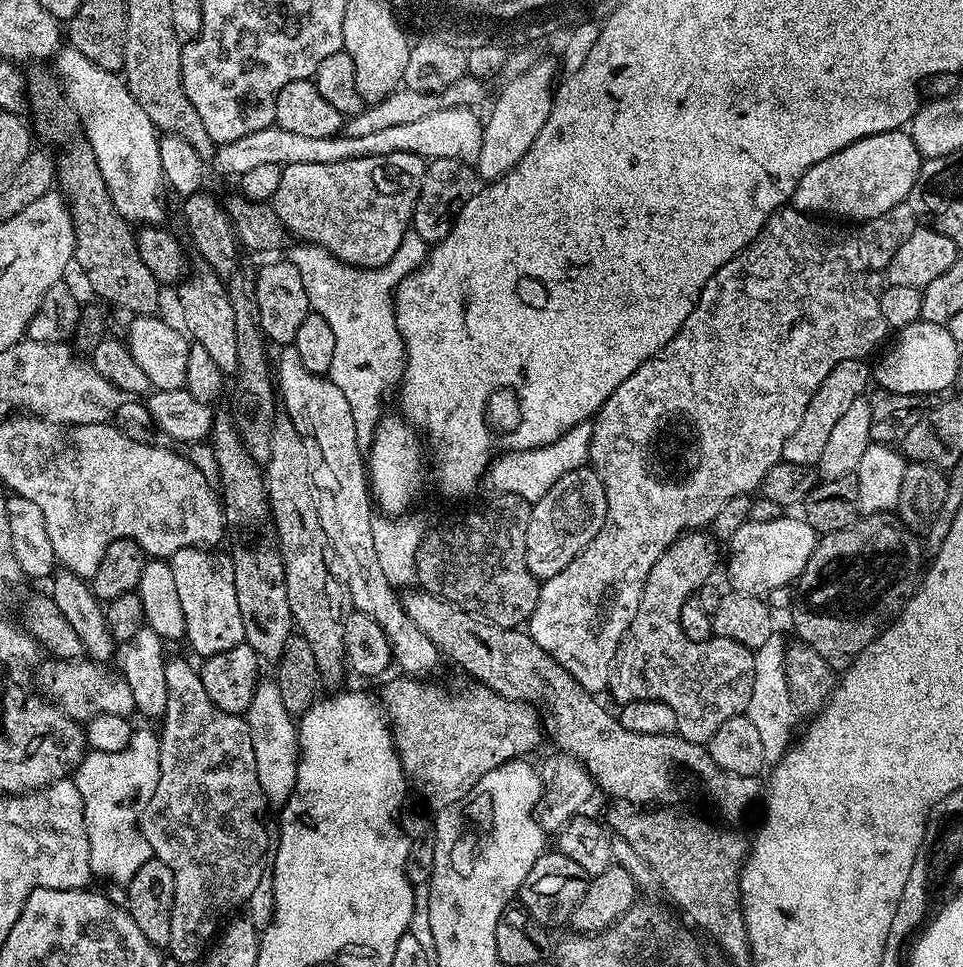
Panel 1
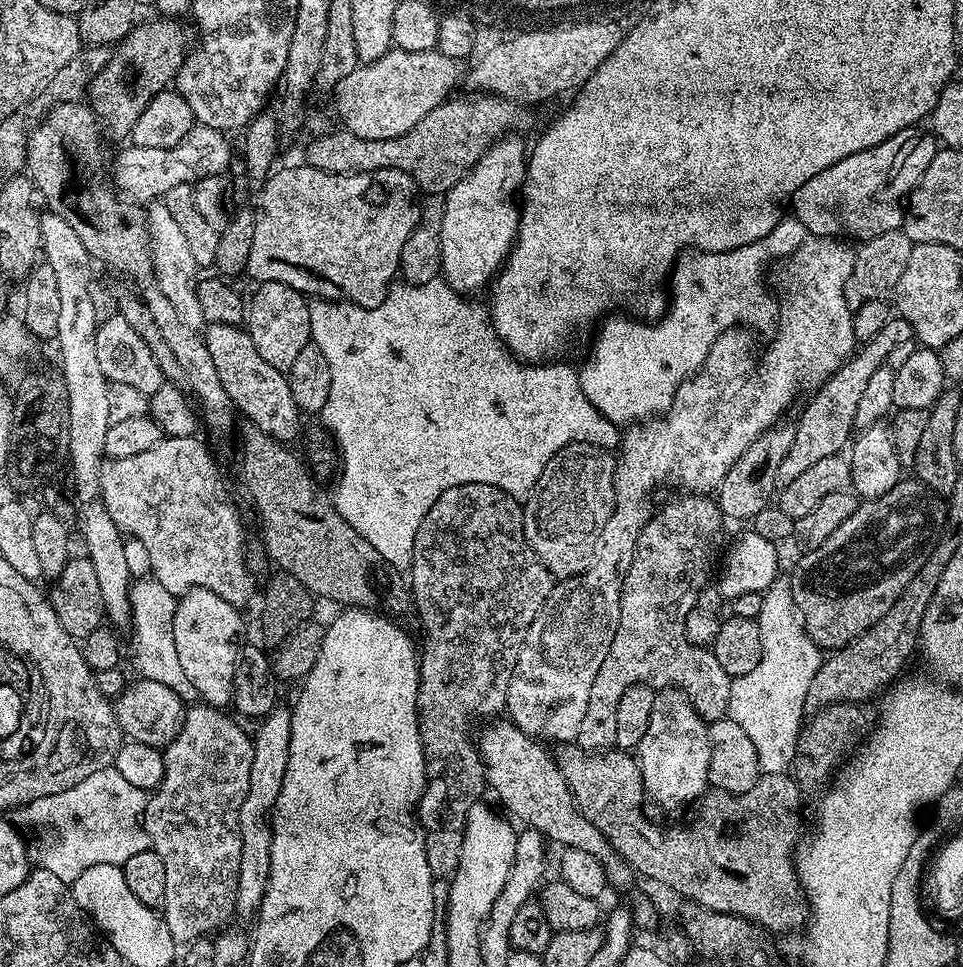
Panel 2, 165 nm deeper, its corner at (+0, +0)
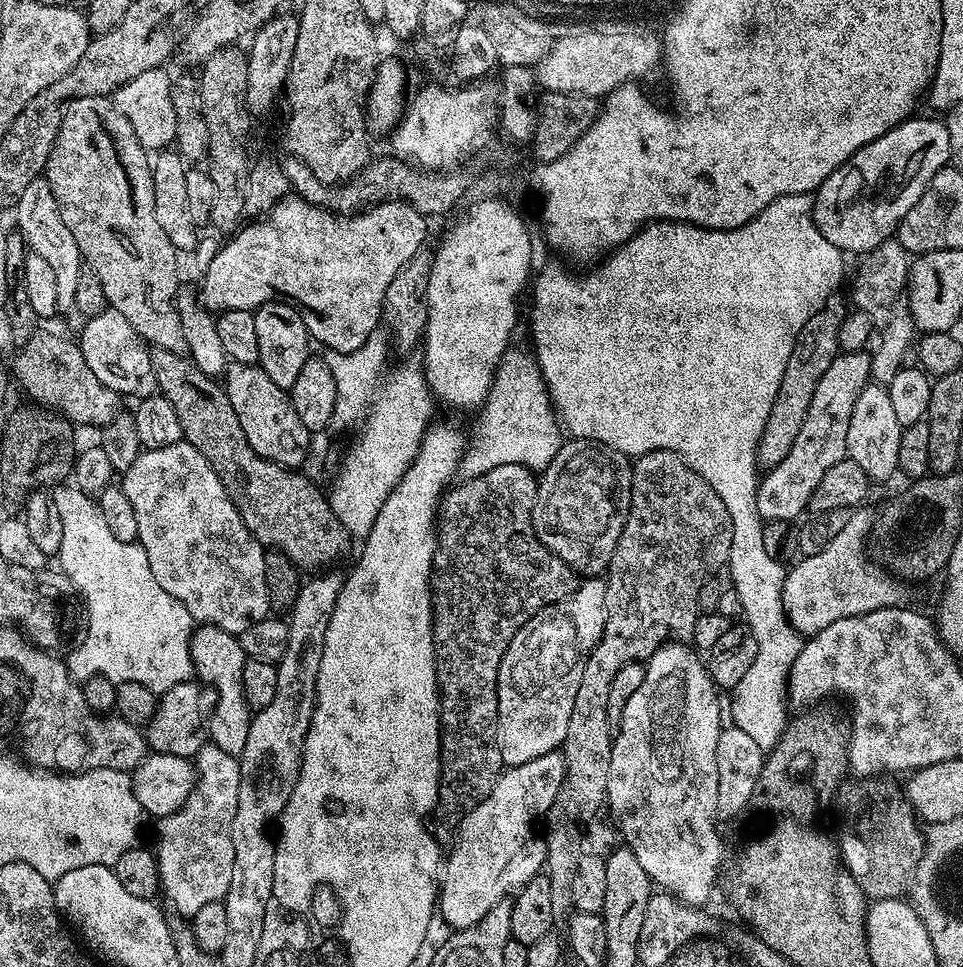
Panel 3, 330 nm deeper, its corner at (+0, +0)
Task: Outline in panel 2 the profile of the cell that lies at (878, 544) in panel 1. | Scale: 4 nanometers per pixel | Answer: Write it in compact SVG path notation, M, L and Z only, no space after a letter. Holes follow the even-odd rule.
M902 478L884 496L857 503L854 514L850 514L850 518L846 518L846 522L842 522L842 526L838 526L820 548L801 555L790 575L792 597L809 638L821 650L835 650L866 634L866 630L870 630L870 626L874 626L874 622L878 622L878 618L898 602L898 594L906 590L914 574L922 570L922 562L926 562L928 555L936 549L947 522L945 501L915 478Z

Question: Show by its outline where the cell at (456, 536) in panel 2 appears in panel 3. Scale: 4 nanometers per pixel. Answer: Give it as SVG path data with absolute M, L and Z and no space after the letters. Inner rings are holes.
M507 464L506 466L494 466L494 470L486 470L486 474L468 476L460 485L449 487L445 491L438 513L438 535L436 537L436 553L432 563L432 633L434 634L434 646L436 647L436 681L440 691L440 798L436 801L434 817L444 828L455 830L460 827L462 818L490 794L494 782L499 778L505 767L500 753L500 743L496 737L498 734L498 690L496 679L498 678L498 666L504 657L504 651L514 634L526 623L538 610L550 606L559 600L565 600L570 594L574 594L578 583L578 573L569 564L562 562L558 554L554 554L538 538L538 534L532 525L532 507L536 501L536 485L538 476L533 469L524 464Z

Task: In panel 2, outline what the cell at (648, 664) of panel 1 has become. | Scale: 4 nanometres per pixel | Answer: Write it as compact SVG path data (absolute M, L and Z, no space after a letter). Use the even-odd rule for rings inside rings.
M680 494L677 500L672 500L669 504L662 505L660 513L657 516L655 513L641 530L640 537L636 543L636 553L632 559L632 564L627 572L625 572L620 586L620 621L618 622L618 630L614 634L614 642L610 642L610 650L606 654L606 662L602 662L602 666L598 670L598 678L594 678L594 686L590 686L590 702L586 702L586 714L582 717L582 726L578 730L575 738L575 743L583 748L584 751L593 753L611 749L615 745L616 735L618 734L618 702L622 702L622 694L626 694L626 690L630 690L630 686L634 686L635 684L645 684L653 690L675 690L683 692L692 701L694 710L705 722L722 720L727 717L733 677L728 676L726 670L722 670L722 666L718 666L716 656L711 650L696 648L688 641L684 633L686 614L690 614L690 610L696 606L696 599L700 591L709 587L710 580L708 580L708 575L712 572L712 559L716 556L716 543L720 540L720 527L723 524L726 524L726 520L725 517L721 516L720 506L716 503L715 499L709 498L704 494Z

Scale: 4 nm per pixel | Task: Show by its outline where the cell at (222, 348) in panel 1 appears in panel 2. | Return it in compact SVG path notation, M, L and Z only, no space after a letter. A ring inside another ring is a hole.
M208 324L203 329L202 339L206 350L210 350L210 358L214 358L218 382L222 382L222 390L230 394L230 402L236 407L237 413L270 438L292 442L288 440L299 434L302 413L294 402L294 394L290 394L287 375L262 359L262 354L258 354L254 342L243 327Z

